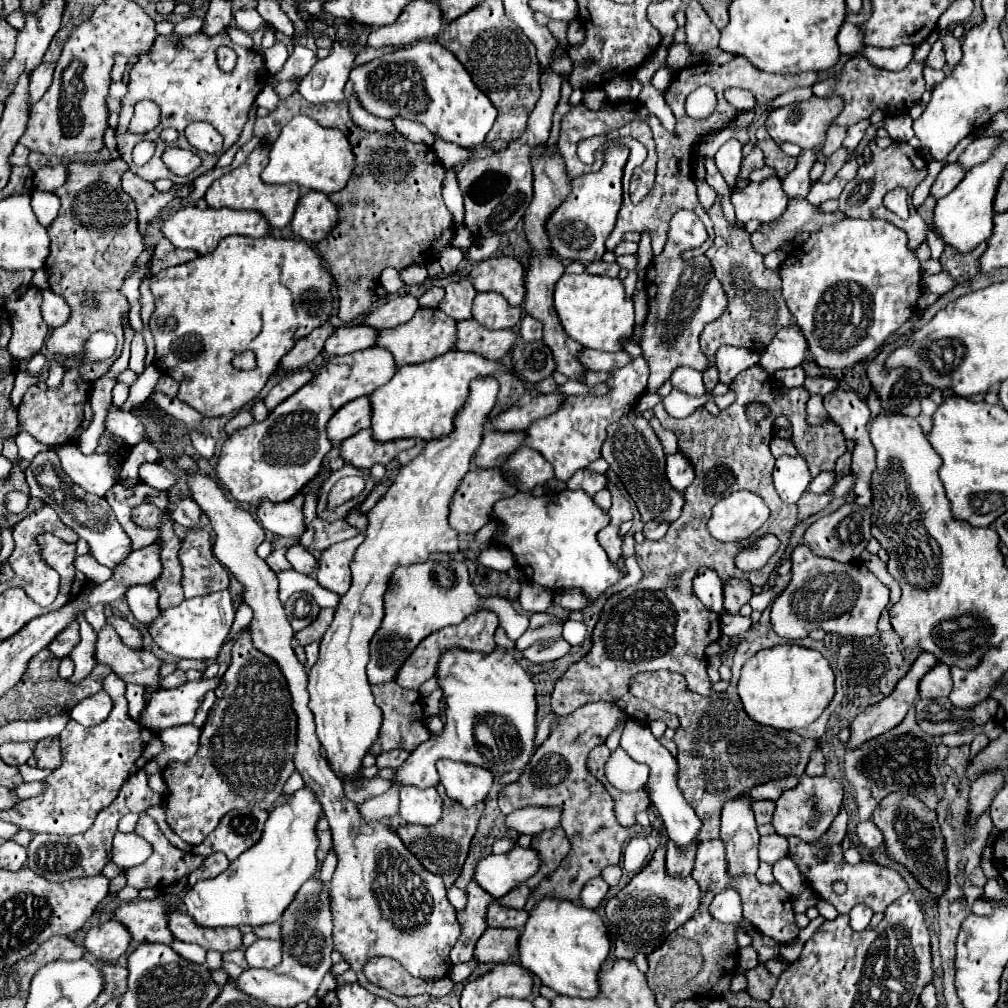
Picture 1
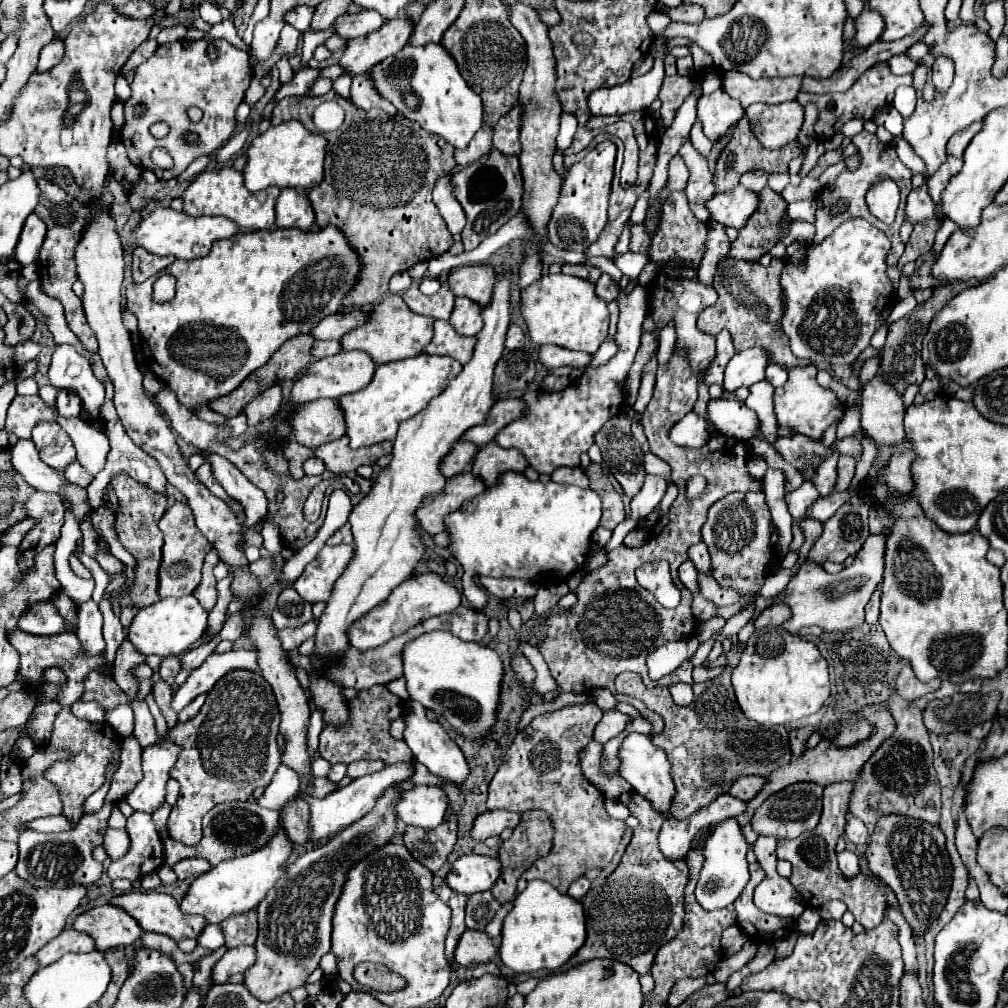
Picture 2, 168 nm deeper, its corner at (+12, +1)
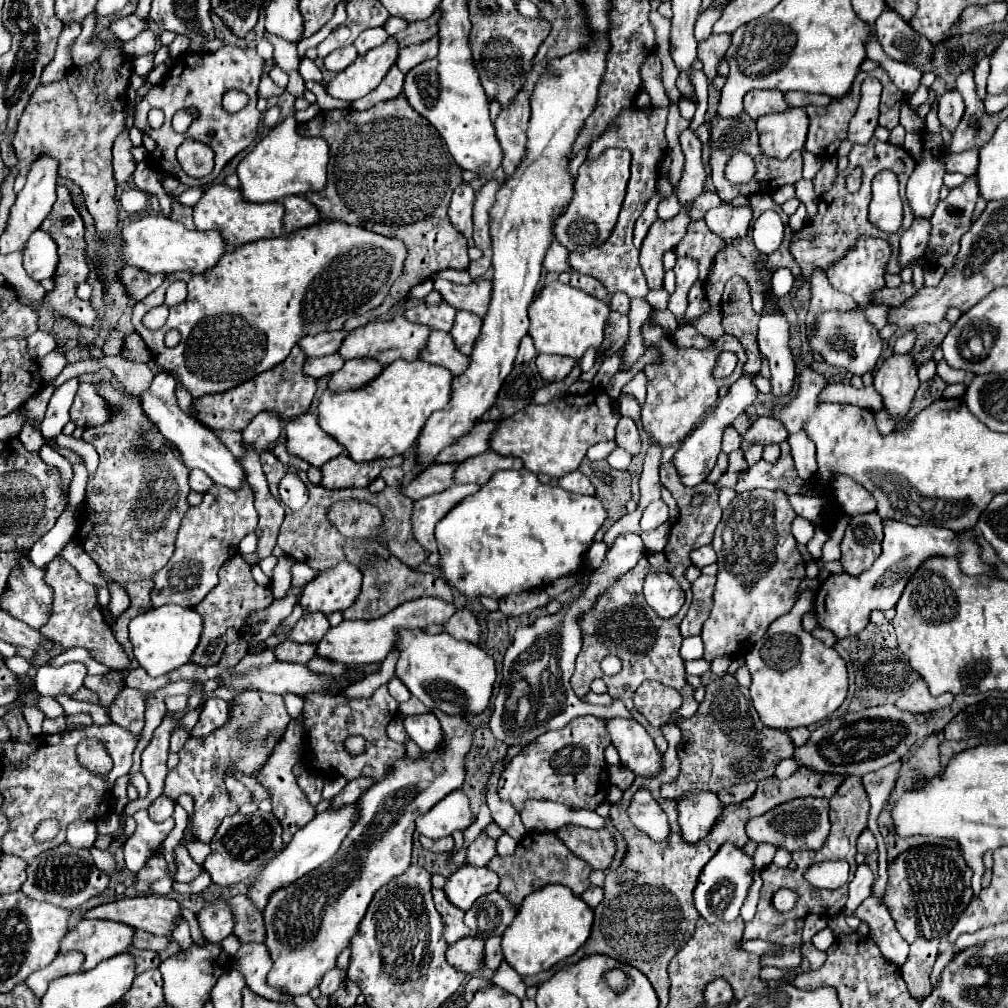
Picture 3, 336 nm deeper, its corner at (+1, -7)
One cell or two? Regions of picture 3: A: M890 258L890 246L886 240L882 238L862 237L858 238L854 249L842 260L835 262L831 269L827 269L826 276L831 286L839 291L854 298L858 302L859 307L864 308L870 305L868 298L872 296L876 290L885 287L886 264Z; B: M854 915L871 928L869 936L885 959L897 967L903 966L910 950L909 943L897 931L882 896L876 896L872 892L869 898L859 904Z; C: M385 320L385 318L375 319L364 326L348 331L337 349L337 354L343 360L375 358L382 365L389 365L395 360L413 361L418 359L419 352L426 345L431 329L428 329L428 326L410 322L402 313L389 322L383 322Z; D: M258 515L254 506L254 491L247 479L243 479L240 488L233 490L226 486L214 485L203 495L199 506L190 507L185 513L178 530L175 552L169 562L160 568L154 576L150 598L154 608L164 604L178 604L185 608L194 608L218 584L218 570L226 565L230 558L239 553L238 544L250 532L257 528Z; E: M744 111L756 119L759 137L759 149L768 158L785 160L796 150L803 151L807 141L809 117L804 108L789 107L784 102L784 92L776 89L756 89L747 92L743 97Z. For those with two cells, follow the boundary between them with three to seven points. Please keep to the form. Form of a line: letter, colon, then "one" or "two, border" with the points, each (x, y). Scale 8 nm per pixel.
A: one
B: one
C: one
D: one
E: two, border (789, 107), (780, 111), (765, 113), (756, 119)

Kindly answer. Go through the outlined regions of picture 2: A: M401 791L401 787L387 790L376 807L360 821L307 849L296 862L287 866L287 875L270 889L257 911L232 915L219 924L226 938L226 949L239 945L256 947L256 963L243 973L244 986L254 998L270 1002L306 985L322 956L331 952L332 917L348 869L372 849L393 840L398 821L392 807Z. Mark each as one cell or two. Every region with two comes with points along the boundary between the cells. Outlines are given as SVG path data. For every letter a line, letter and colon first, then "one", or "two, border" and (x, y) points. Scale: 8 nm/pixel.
A: two, border (257, 911), (258, 932), (255, 944)

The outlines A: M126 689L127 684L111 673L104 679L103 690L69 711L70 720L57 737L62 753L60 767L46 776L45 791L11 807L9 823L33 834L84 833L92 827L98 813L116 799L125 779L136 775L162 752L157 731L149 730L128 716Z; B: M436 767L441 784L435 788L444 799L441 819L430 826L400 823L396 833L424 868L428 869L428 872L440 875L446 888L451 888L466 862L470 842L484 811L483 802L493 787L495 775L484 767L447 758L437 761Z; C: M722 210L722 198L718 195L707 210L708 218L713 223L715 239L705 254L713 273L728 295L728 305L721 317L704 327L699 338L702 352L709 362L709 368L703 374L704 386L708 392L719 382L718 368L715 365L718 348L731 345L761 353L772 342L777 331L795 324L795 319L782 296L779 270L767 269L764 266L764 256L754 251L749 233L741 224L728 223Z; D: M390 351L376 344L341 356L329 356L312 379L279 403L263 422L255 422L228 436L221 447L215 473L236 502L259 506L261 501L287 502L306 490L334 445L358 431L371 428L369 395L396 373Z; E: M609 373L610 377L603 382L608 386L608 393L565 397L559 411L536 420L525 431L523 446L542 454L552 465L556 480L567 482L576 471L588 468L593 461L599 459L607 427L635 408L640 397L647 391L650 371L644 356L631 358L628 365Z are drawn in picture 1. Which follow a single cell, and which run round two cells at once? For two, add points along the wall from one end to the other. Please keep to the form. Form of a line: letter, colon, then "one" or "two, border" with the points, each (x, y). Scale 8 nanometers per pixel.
A: two, border (102, 690), (112, 702), (111, 710), (103, 721), (86, 726), (70, 718)
B: two, border (442, 784), (446, 793), (463, 806), (472, 806), (482, 802)
C: one
D: two, border (368, 396), (359, 396), (346, 402), (327, 421), (326, 435), (333, 445)
E: one

